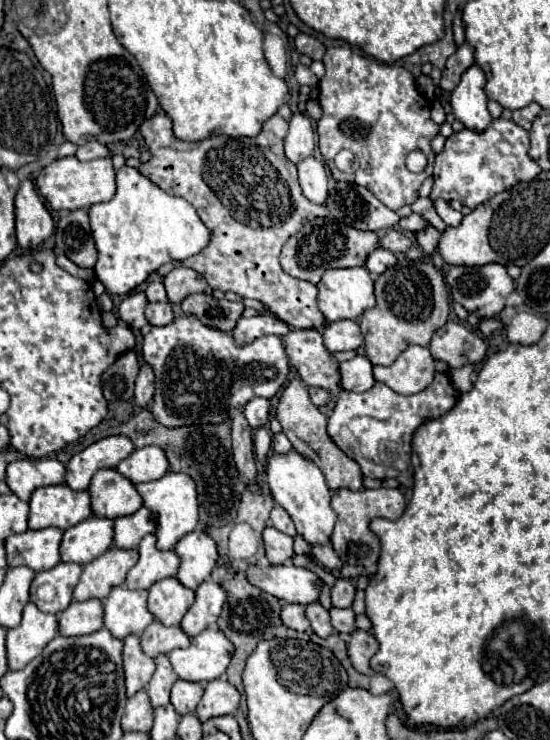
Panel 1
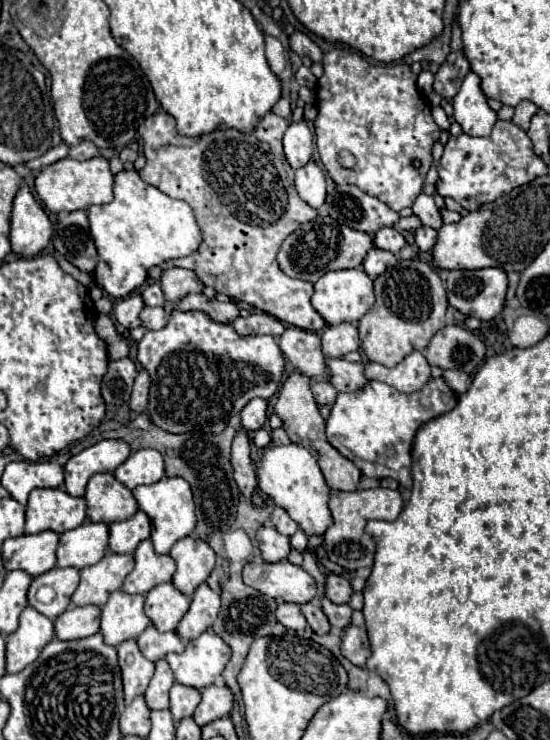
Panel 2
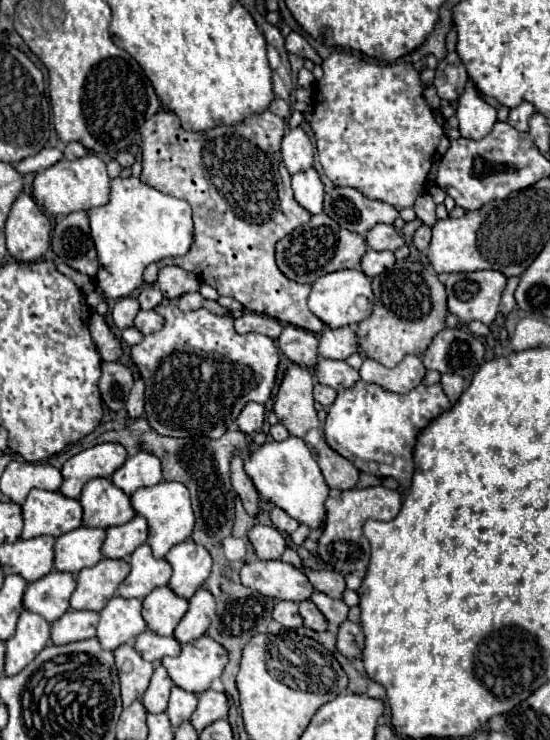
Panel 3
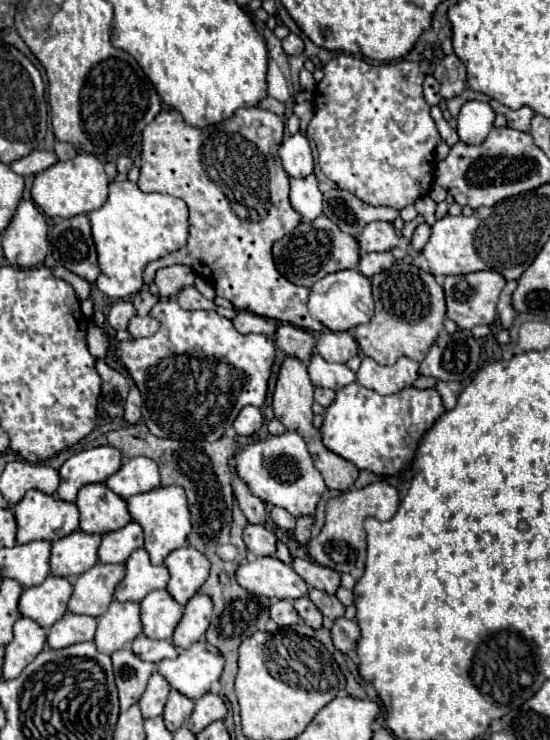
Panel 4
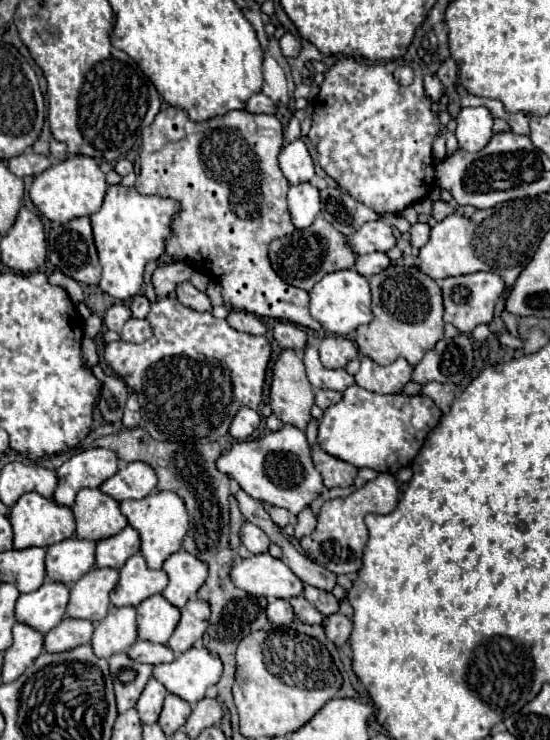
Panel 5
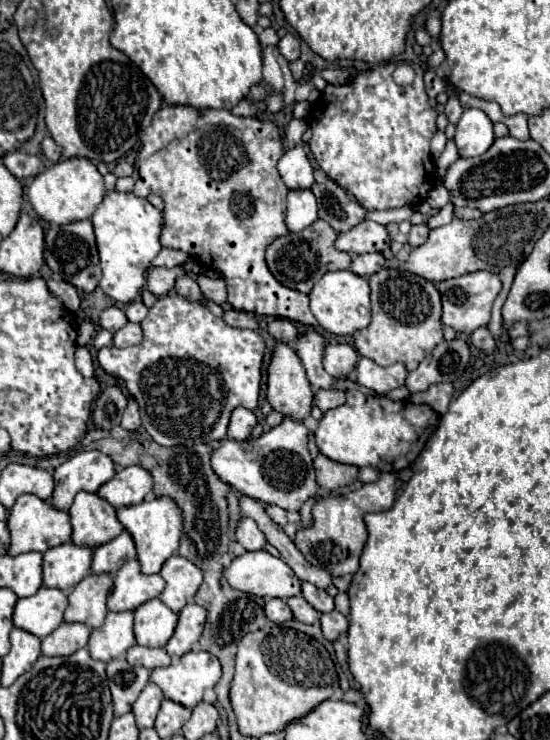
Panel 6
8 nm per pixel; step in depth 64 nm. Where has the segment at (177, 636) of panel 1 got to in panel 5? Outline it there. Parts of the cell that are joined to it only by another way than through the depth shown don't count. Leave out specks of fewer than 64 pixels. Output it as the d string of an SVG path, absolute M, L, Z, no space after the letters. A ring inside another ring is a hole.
M138 640L136 644L132 644L132 648L128 650L128 656L136 662L144 662L144 664L150 664L150 666L174 660L174 652L168 646L148 644L144 640Z

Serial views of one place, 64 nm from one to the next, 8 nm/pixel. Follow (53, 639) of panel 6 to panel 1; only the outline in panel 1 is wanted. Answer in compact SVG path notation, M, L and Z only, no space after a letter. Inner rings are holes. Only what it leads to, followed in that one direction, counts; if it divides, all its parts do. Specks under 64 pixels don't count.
M86 600L72 602L64 612L58 614L58 632L60 636L84 636L98 632L102 628L102 602Z

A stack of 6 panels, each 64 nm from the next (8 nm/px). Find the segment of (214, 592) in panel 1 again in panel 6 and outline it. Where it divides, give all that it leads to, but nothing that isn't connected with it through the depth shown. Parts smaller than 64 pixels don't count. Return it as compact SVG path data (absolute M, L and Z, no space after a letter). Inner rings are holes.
M194 602L186 604L178 614L178 624L176 624L174 636L168 640L164 650L172 658L178 658L178 656L190 652L196 646L196 642L200 640L200 634L202 634L202 628L204 628L204 620L206 620L204 608L200 608Z

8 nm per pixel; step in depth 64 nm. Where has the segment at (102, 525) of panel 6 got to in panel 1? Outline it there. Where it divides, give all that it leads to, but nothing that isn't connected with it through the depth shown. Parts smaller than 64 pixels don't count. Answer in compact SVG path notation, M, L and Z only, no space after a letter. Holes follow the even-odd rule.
M112 468L98 470L92 476L88 494L90 494L92 514L110 520L120 516L130 516L142 506L140 494L136 492L134 484L128 484L128 480L124 480L124 476L120 476Z

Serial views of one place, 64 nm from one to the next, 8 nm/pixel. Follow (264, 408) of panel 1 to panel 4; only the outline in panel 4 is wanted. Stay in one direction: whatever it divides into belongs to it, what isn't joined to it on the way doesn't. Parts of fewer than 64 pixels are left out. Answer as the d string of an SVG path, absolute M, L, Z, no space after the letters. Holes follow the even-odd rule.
M252 406L242 408L242 412L238 414L238 418L232 426L238 436L252 436L262 426L262 410L252 408Z

